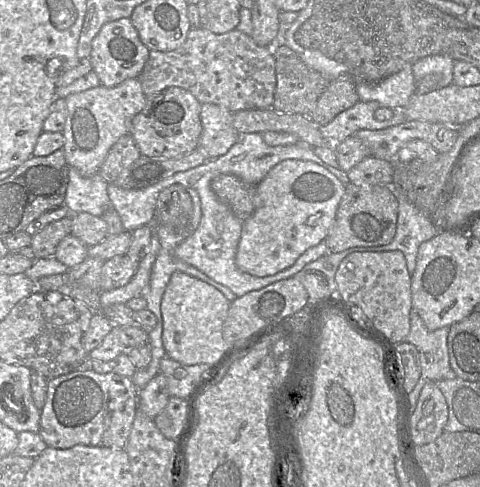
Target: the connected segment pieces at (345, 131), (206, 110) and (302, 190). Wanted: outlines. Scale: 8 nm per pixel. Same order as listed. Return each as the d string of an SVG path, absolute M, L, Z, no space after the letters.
M358 101L353 107L338 114L327 125L319 126L320 133L322 137L327 141L340 141L341 143L342 141L353 136L357 131L360 130L381 130L399 125L405 121L414 121L406 119L404 110L395 110L395 114L391 119L386 121L378 121L375 118L375 111L380 107L381 105L375 101L370 102Z
M202 104L202 133L199 147L208 160L225 155L238 141L240 134L233 125L233 113L216 104Z
M292 159L278 163L255 187L255 210L243 222L237 267L250 275L266 277L294 265L305 251L326 239L345 190L345 184L316 163Z

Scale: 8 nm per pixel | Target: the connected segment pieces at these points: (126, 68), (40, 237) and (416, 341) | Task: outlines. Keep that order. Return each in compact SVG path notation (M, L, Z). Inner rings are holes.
M129 18L105 24L92 41L90 61L101 86L113 88L128 79L138 78L149 57L149 50L142 44L136 28Z
M72 214L51 222L44 229L32 236L31 248L35 258L47 258L55 255L59 242L71 233Z
M412 307L410 312L411 330L405 342L414 345L419 354L421 376L428 381L456 378L450 367L448 355L448 334L450 327L429 330Z

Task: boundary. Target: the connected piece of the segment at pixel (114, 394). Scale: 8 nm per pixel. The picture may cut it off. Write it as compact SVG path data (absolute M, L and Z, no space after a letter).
M74 370L48 380L46 400L41 409L39 434L49 447L68 449L75 445L125 448L138 407L139 390L133 379L113 372Z

